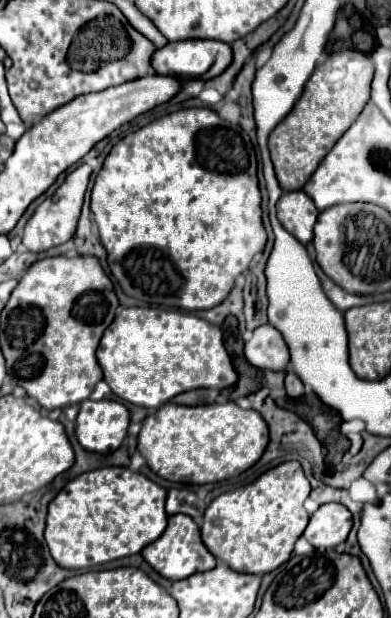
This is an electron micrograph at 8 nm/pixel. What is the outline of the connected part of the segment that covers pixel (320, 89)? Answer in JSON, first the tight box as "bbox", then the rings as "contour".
{"bbox":[270,50,374,192],"contour":[[[358,50],[334,52],[326,62],[316,66],[294,110],[270,134],[270,154],[284,192],[302,190],[324,156],[342,138],[350,124],[354,124],[370,100],[372,78],[374,64],[368,54]]]}

